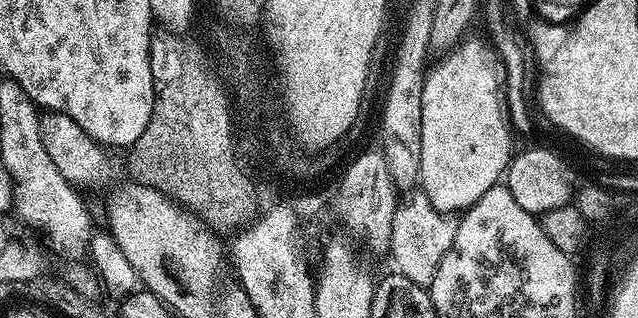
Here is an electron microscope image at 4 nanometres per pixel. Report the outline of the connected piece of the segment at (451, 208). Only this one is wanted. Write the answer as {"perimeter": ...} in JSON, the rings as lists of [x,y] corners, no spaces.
{"perimeter":[[[466,38],[457,46],[449,49],[445,53],[446,56],[438,65],[431,67],[426,73],[426,81],[424,82],[423,90],[423,153],[420,156],[420,188],[425,192],[428,199],[432,202],[432,206],[436,206],[436,210],[445,212],[447,214],[458,214],[463,210],[472,207],[480,197],[490,188],[495,187],[499,183],[500,177],[509,168],[512,155],[509,148],[510,133],[512,131],[511,125],[508,123],[507,113],[504,111],[504,100],[500,95],[500,76],[497,72],[494,73],[494,64],[496,66],[496,56],[488,47],[487,41],[470,40]]]}

